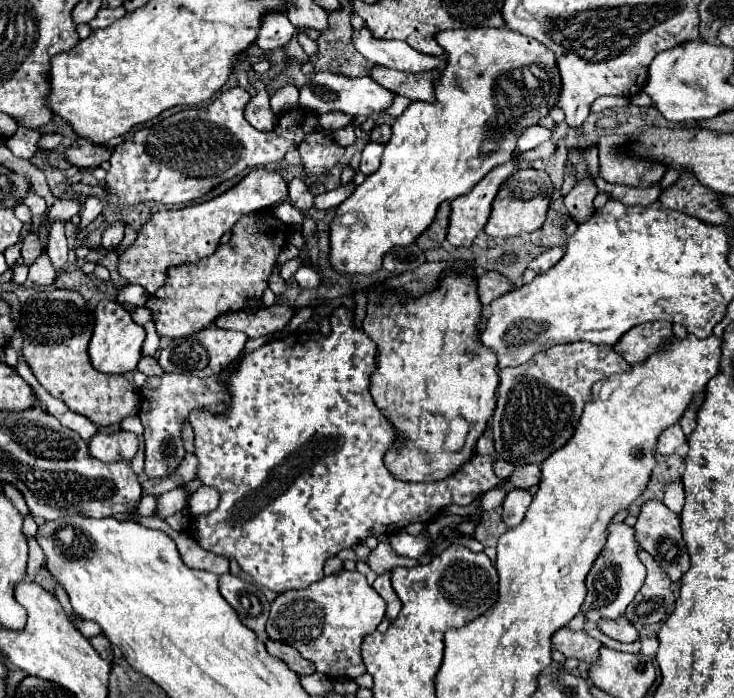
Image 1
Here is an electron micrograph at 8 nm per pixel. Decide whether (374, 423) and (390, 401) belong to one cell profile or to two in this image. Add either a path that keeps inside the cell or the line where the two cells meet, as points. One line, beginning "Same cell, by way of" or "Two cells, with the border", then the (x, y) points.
Two cells, with the border (370, 383), (369, 392), (375, 401), (376, 407), (381, 409), (384, 417), (395, 428), (395, 442)

